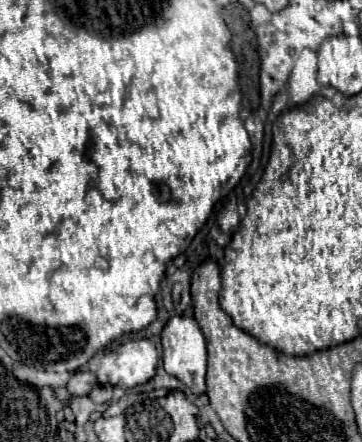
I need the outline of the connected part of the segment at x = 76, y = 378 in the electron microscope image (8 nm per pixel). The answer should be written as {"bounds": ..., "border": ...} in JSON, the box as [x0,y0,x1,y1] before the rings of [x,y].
{"bounds":[67,373,97,397],"border":[[[75,373],[67,383],[67,393],[73,397],[83,397],[83,395],[89,395],[95,385],[97,385],[97,379],[93,373]]]}

